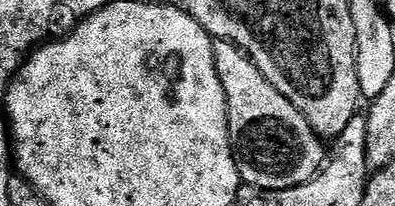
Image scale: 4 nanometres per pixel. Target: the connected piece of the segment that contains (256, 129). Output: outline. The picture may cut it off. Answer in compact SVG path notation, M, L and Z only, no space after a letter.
M215 40L214 58L216 59L216 75L220 75L220 83L224 87L224 95L228 103L228 131L230 146L234 148L234 162L243 182L255 189L291 189L303 185L318 176L328 152L323 138L314 132L314 128L300 115L300 111L268 79L264 79L261 71L255 67L246 53L231 41Z

